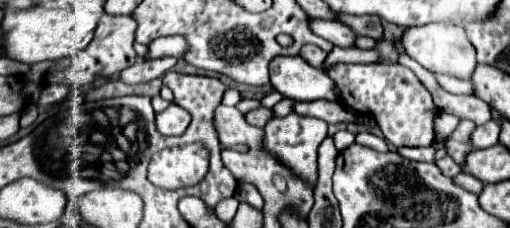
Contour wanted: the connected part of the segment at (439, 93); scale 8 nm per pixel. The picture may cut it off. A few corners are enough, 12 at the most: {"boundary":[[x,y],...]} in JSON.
{"boundary":[[400,39],[398,63],[418,76],[439,110],[476,126],[491,120],[477,96],[445,92],[433,73],[406,54]]}

